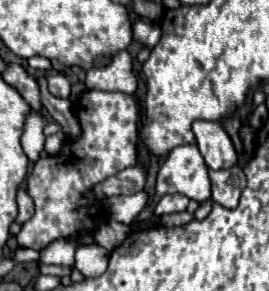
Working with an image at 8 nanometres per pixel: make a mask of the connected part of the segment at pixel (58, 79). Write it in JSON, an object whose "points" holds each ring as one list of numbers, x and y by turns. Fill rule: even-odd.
{"points":[[53,72,47,76,47,82,49,82,49,92,57,98,69,98,69,92,71,92,71,82,67,80,65,74,61,72]]}

